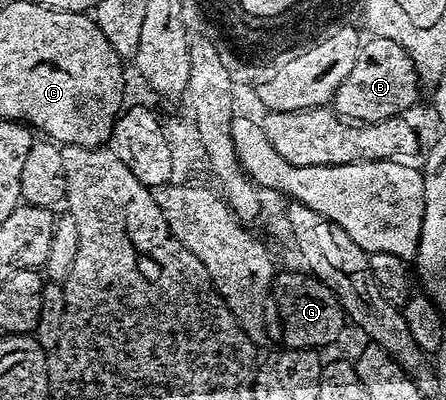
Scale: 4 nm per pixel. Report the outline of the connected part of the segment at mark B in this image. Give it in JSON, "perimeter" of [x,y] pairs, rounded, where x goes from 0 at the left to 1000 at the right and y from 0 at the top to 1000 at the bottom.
{"perimeter":[[[834,90],[827,103],[809,118],[794,175],[749,243],[751,278],[780,305],[845,310],[852,300],[904,293],[942,240],[944,183],[924,135],[892,105],[874,105],[874,95]]]}

